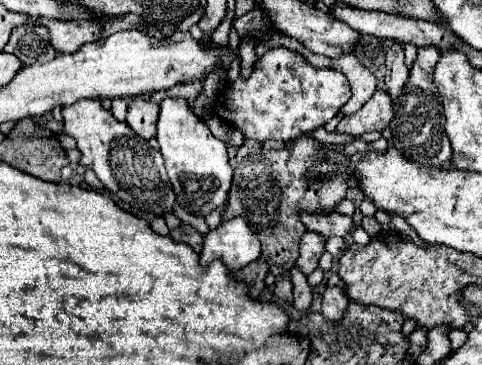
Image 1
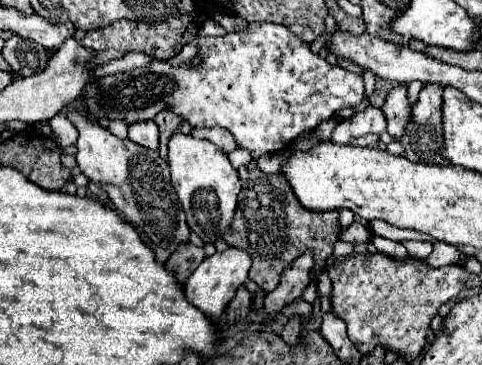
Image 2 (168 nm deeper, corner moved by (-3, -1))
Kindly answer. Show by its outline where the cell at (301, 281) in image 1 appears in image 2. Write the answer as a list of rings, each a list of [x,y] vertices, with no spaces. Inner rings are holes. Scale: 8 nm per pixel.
[[[289,318],[287,326],[281,332],[281,338],[285,342],[289,342],[289,346],[297,346],[299,342],[299,334],[301,334],[301,326],[299,326],[299,318]]]

